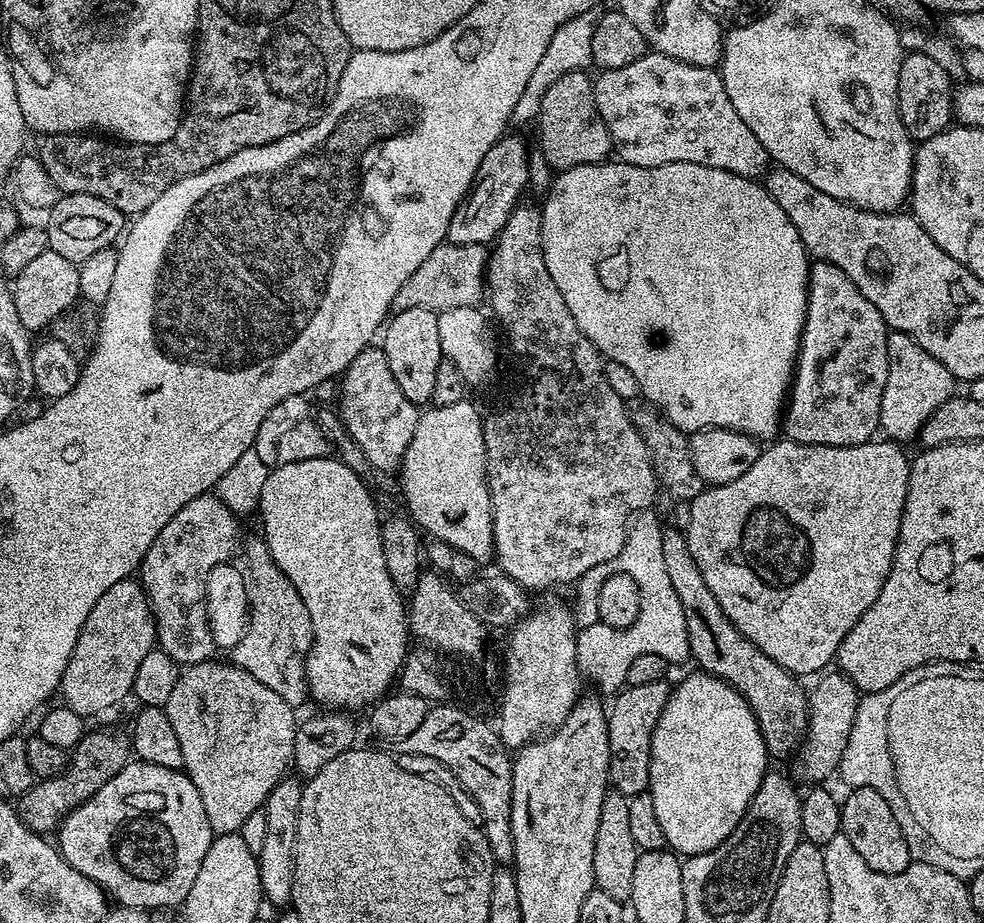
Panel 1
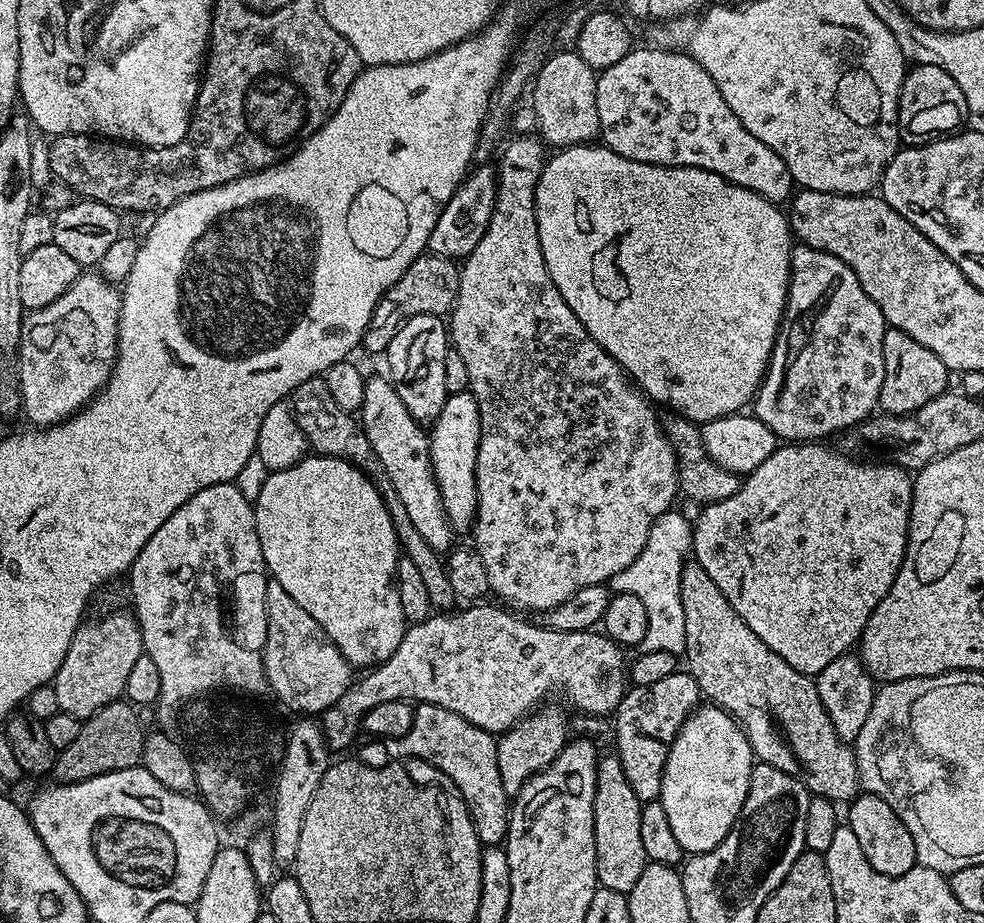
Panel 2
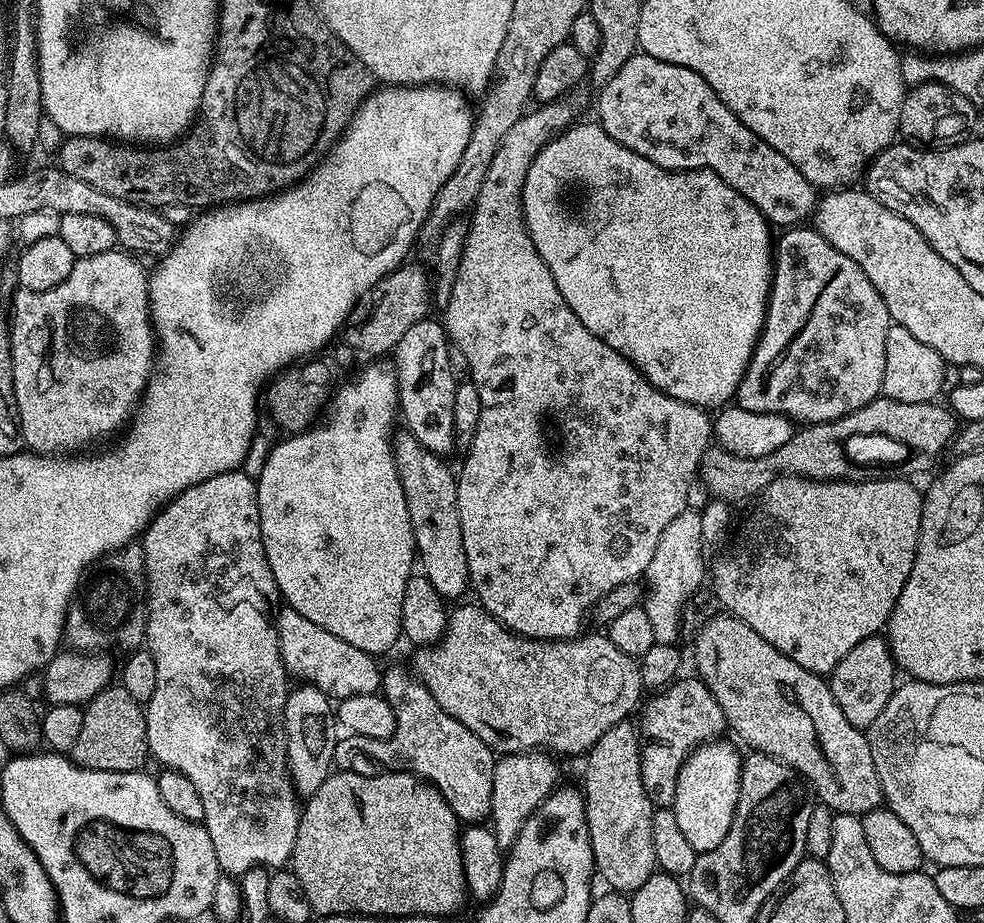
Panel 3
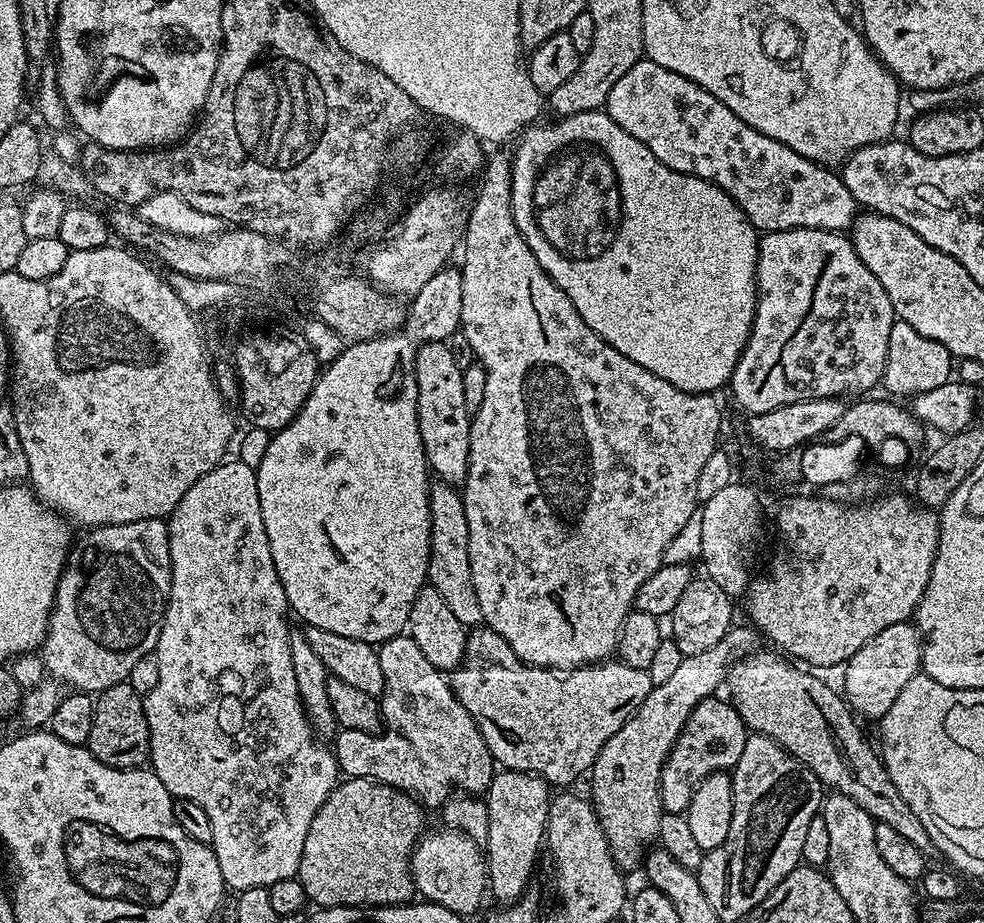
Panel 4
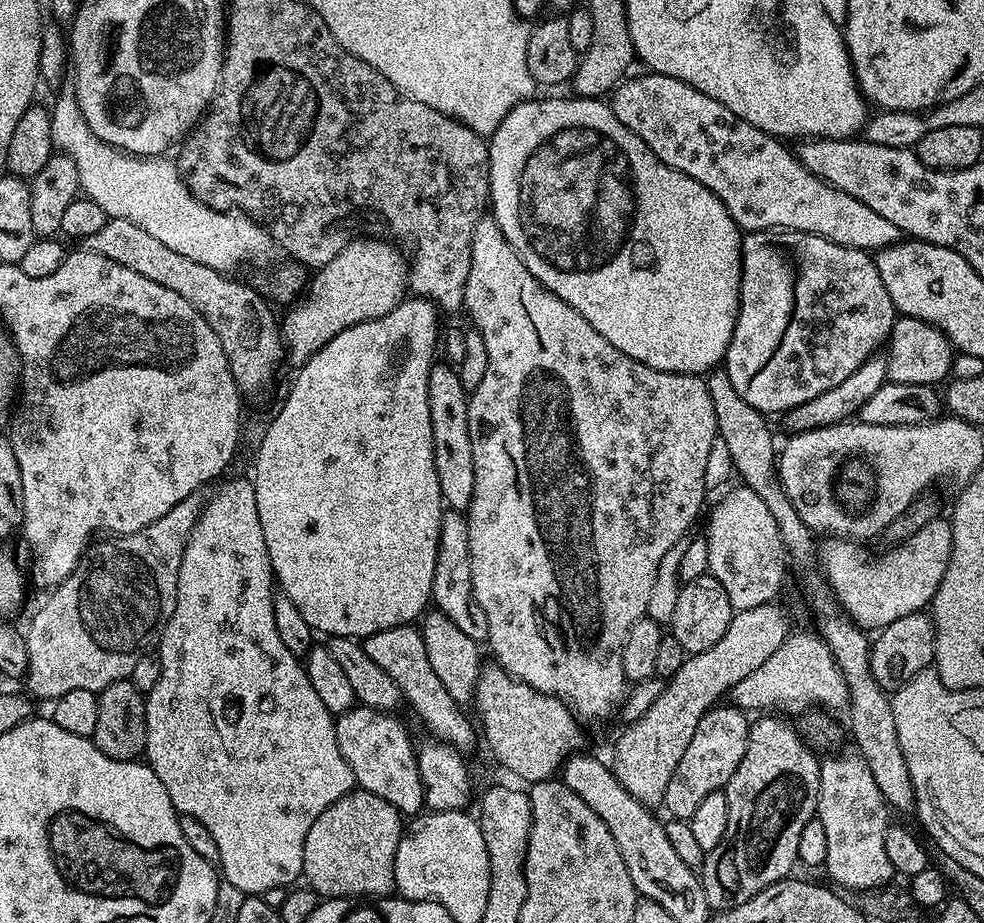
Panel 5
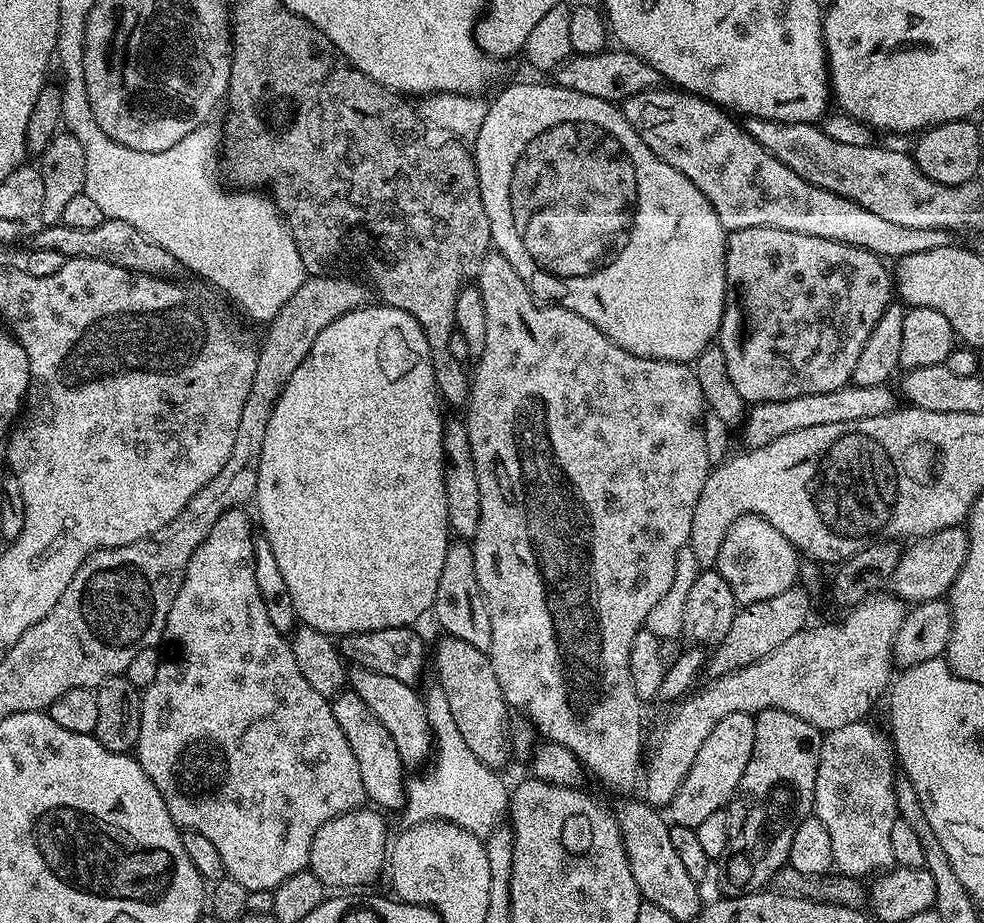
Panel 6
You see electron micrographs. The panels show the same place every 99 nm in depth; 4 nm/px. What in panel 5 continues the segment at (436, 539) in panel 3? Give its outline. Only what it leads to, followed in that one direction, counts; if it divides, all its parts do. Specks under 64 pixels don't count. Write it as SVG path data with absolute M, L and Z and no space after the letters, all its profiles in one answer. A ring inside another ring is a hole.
M445 511L442 518L442 530L438 538L438 562L434 566L431 603L435 611L446 614L458 630L470 634L477 642L488 639L486 614L474 598L474 582L470 582L470 526L467 515L463 512Z

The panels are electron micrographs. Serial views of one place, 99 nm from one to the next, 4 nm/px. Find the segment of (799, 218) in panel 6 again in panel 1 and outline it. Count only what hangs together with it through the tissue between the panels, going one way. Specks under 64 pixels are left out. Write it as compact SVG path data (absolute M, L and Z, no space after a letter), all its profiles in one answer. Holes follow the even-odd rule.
M652 50L647 56L630 62L618 70L601 71L594 80L594 102L602 122L606 122L614 145L614 152L625 164L642 166L666 166L670 162L698 162L702 166L714 166L718 170L730 170L730 174L760 178L769 171L768 152L750 134L750 126L738 118L738 110L726 95L726 86L716 68L703 68L670 58Z

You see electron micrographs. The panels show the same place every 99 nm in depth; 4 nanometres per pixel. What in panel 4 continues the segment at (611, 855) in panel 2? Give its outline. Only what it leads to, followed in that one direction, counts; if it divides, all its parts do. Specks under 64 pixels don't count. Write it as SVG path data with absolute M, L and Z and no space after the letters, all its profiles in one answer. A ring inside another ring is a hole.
M732 626L716 646L702 654L685 656L670 682L662 682L650 690L646 702L627 720L602 746L594 762L592 779L591 811L596 813L598 822L610 846L610 854L621 870L639 869L646 853L657 843L658 822L665 812L660 801L660 775L668 757L668 751L676 745L680 731L698 702L717 695L716 687L725 683L729 668L738 657L757 651L755 627Z

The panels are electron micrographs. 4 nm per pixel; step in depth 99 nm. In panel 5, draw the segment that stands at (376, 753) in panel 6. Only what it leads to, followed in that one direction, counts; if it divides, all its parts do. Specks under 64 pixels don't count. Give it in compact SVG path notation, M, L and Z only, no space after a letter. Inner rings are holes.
M353 706L348 712L343 712L342 715L335 717L338 750L342 750L342 758L346 758L357 785L363 791L378 794L378 798L386 798L386 802L390 802L390 806L394 806L405 817L412 818L425 807L424 787L416 765L417 749L414 747L414 740L412 744L407 730L394 717L395 715L378 712L374 708Z

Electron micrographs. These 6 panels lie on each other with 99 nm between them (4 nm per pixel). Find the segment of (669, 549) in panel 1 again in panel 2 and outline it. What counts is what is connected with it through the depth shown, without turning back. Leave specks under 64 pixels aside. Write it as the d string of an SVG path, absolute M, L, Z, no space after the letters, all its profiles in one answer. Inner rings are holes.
M695 562L685 563L680 575L678 612L686 634L683 655L688 656L687 671L692 673L701 693L711 703L726 710L740 723L752 747L753 757L759 763L769 764L798 778L812 796L824 796L833 802L851 801L858 792L854 780L860 780L856 753L836 733L836 727L830 722L830 714L826 714L826 706L822 706L822 698L818 698L815 679L794 670L790 662L778 658L778 654L774 654L774 650L770 650L770 646L766 646L766 642L762 642L762 638L758 638L750 626L742 624L734 606L730 606L722 590L714 586L714 578L710 578L710 574L706 574L706 570Z

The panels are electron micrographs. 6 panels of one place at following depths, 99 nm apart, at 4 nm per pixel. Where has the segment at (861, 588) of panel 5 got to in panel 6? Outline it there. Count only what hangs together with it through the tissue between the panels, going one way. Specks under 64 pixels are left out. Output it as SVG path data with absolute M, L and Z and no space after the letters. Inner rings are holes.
M957 526L946 530L938 530L929 536L913 539L909 544L912 545L901 551L900 561L892 575L890 581L891 595L899 596L901 600L909 605L921 604L924 600L938 600L947 597L949 590L952 588L952 583L958 578L958 574L966 562L966 554L968 553L967 527Z

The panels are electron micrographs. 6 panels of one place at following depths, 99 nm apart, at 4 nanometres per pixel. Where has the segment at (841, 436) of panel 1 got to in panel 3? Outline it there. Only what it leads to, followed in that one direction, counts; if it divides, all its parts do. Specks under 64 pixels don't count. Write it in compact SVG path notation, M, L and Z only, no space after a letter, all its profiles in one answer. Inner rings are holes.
M792 226L781 231L774 244L774 271L772 274L772 291L768 294L768 312L764 315L764 328L760 332L760 339L756 341L756 348L752 351L752 361L744 371L740 388L736 391L735 399L739 407L755 412L769 412L786 416L801 425L830 422L834 418L842 418L862 406L866 402L875 400L881 395L882 378L886 374L886 330L891 326L892 319L886 310L886 302L882 302L882 294L874 290L874 282L866 278L864 271L854 263L842 250L834 250L830 242L822 234L818 234L812 226Z

